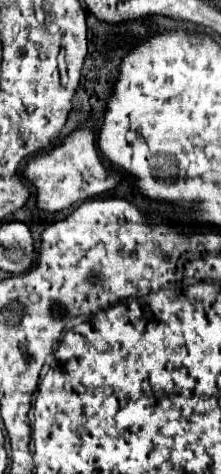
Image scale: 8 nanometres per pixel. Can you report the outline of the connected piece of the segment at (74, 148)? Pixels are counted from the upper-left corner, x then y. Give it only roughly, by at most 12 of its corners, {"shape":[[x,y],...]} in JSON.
{"shape":[[90,128],[32,158],[38,206],[58,212],[120,182]]}

